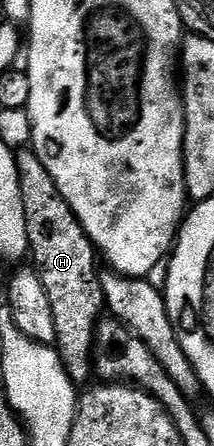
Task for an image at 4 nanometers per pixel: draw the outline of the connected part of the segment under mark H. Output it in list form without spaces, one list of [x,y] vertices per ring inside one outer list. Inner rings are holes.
[[[25,148],[19,151],[16,167],[18,184],[22,188],[22,208],[26,212],[31,265],[42,280],[42,288],[46,288],[46,296],[50,296],[50,309],[54,312],[54,349],[69,377],[81,384],[87,380],[88,373],[93,373],[96,324],[106,310],[101,273],[96,270],[98,251],[74,216],[70,204],[66,204],[62,192],[58,192],[54,176],[50,176],[46,164],[38,160],[35,150]]]

